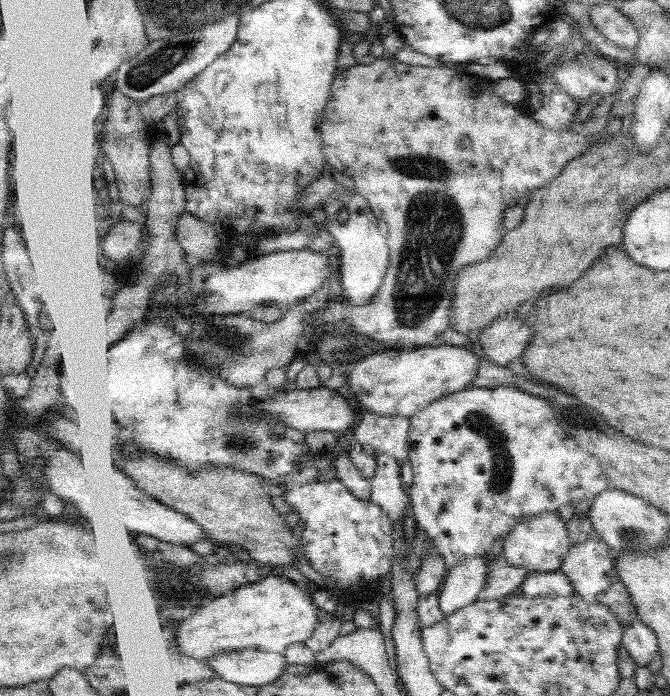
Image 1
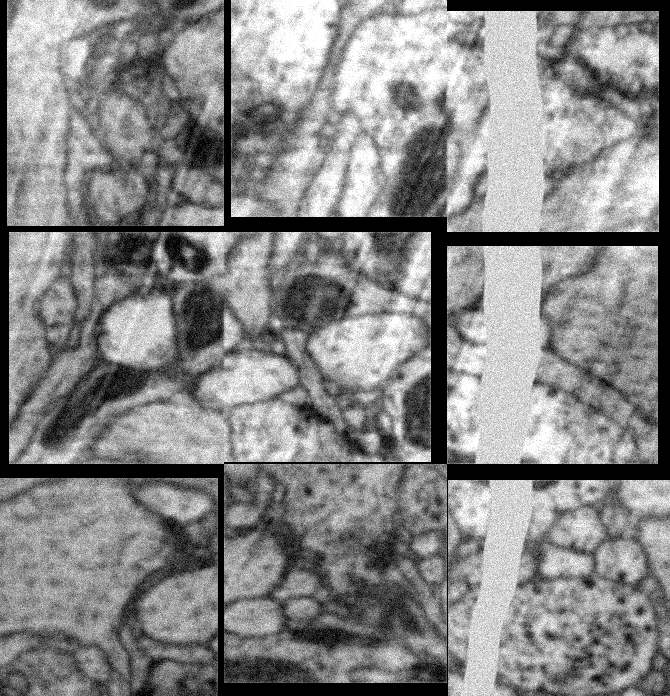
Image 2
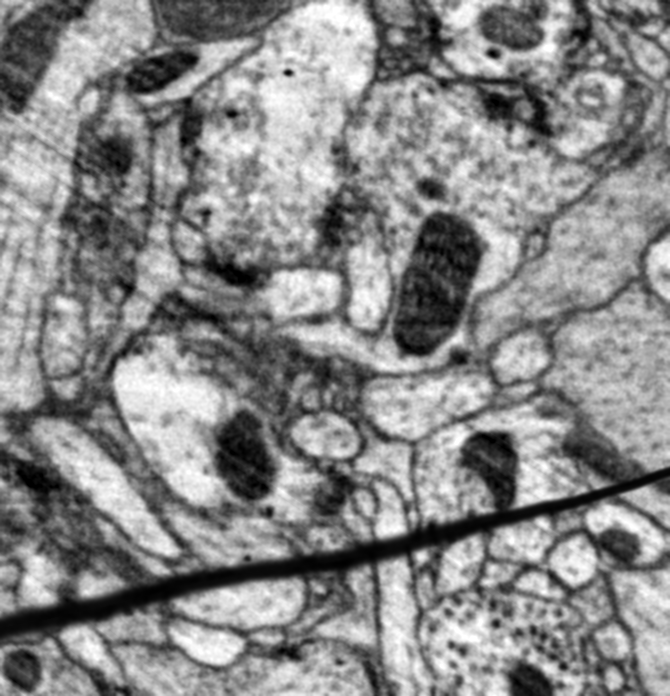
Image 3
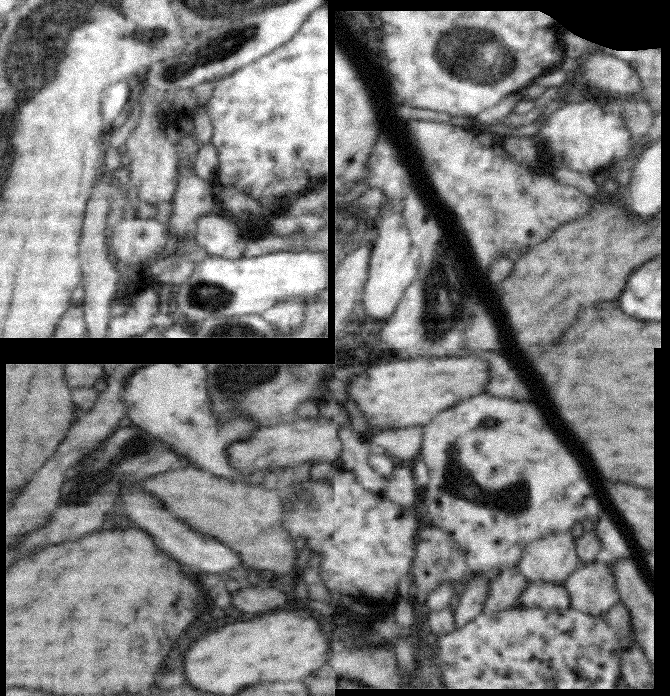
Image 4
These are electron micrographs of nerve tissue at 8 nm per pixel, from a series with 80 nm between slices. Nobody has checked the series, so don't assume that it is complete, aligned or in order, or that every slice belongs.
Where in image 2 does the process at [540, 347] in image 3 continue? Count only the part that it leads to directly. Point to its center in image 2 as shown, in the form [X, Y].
[479, 327]

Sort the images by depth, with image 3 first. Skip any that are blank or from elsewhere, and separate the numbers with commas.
3, 1, 4, 2

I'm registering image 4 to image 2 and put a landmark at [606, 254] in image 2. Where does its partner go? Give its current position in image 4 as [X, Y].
[558, 335]

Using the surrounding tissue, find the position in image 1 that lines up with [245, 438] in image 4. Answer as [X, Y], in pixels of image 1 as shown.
[212, 416]

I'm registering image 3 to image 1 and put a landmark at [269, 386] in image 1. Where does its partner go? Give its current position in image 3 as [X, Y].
[268, 413]

